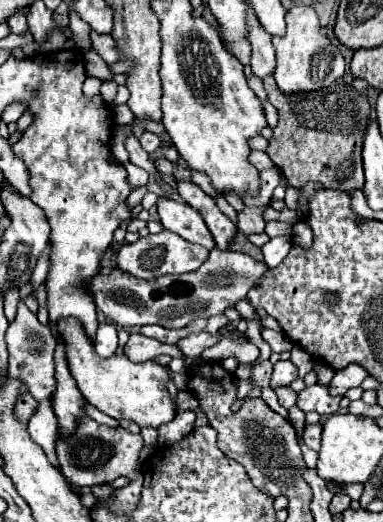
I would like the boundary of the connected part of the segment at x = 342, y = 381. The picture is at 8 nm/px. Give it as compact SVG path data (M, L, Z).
M351 364L349 368L335 372L335 376L333 376L331 384L329 384L329 392L331 392L333 396L345 396L345 392L347 392L349 388L361 386L361 382L363 382L365 378L367 378L367 372L365 372L361 366Z

